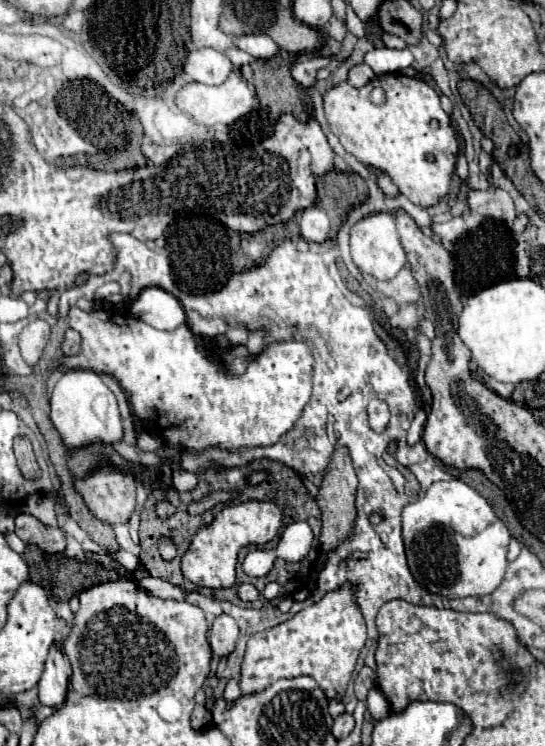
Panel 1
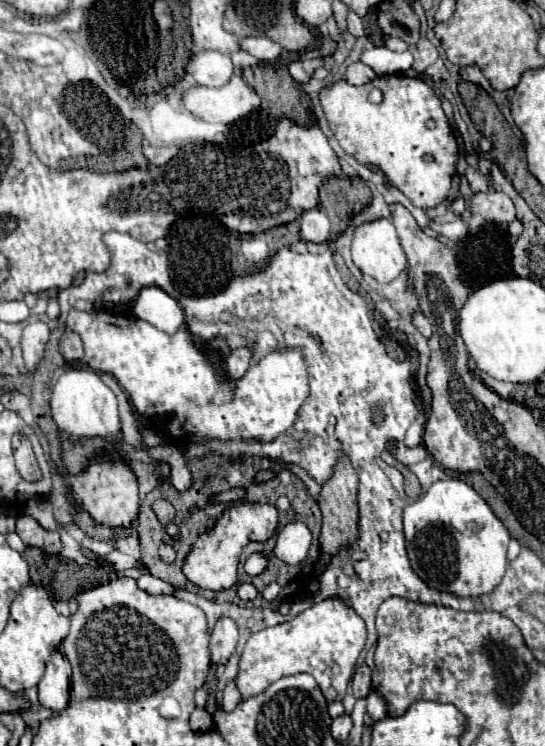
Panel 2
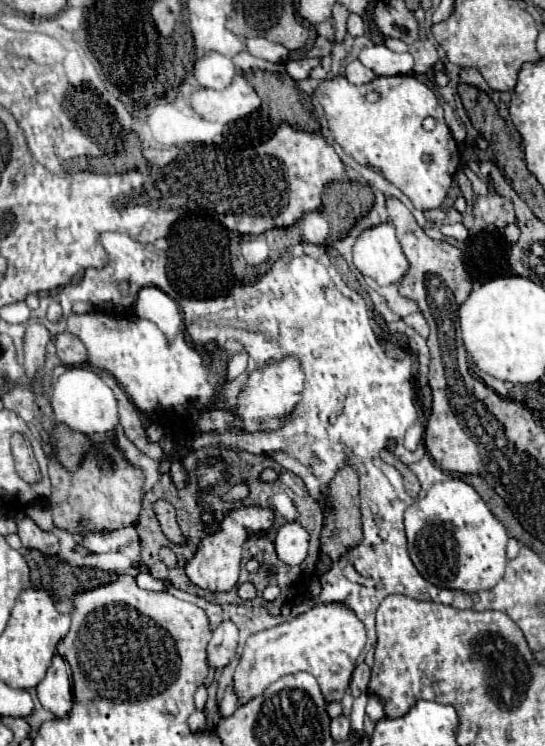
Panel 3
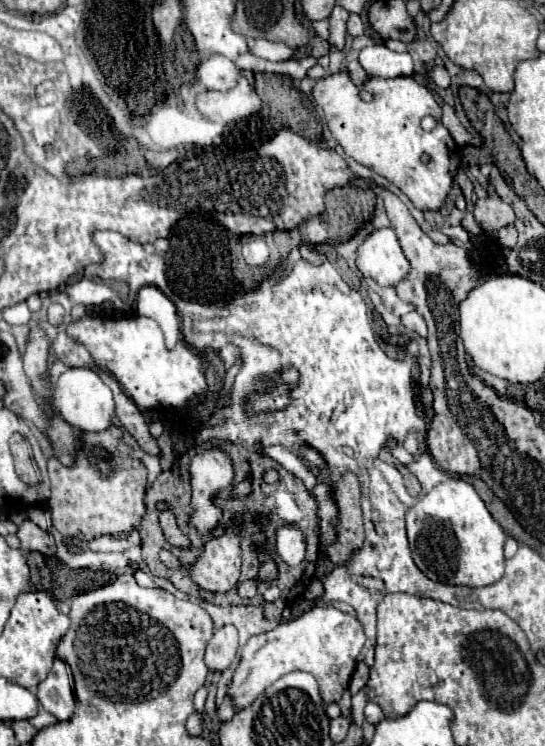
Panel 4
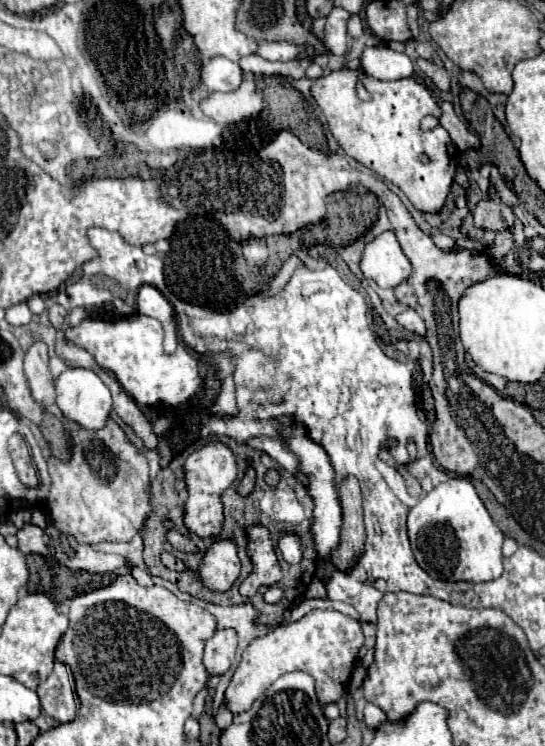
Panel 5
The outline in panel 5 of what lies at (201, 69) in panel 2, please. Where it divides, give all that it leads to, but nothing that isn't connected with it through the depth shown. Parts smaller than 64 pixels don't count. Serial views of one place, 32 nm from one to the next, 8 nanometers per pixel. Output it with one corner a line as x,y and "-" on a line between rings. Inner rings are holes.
212,58
202,68
202,84
210,92
234,92
242,84
242,68
228,58

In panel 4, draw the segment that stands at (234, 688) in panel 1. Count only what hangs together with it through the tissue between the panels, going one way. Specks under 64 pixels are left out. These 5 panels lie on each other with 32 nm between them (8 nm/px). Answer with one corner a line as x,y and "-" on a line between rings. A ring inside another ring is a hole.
226,696
224,702
218,706
218,720
220,720
220,724
226,724
226,722
232,720
232,716
234,716
232,700
230,700
230,696

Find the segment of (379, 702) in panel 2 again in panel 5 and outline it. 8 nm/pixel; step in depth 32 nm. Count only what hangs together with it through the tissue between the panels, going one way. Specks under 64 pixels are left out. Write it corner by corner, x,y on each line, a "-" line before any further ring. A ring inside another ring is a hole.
368,702
368,704
364,706
364,722
366,722
366,726
368,726
368,728
378,730
384,722
388,722
388,716
382,712
382,708
380,708
380,706
376,706
376,704

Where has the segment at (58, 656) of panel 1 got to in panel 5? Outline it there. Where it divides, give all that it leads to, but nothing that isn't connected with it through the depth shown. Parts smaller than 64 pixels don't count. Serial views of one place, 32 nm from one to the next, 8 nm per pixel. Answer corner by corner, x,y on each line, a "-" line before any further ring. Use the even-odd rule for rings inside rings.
56,662
54,672
48,676
44,684
38,686
36,692
40,696
44,712
52,716
56,722
66,724
76,718
76,710
80,702
78,696
74,694
74,680
66,664

